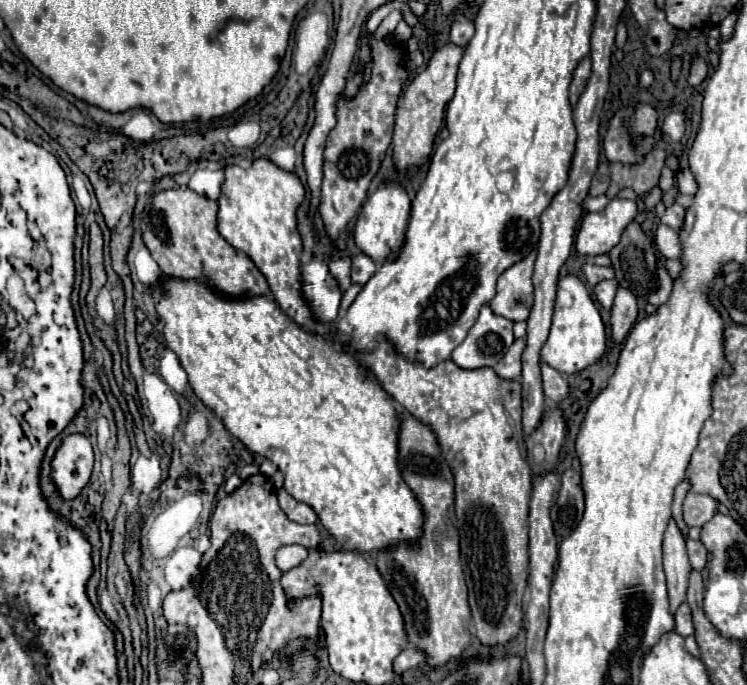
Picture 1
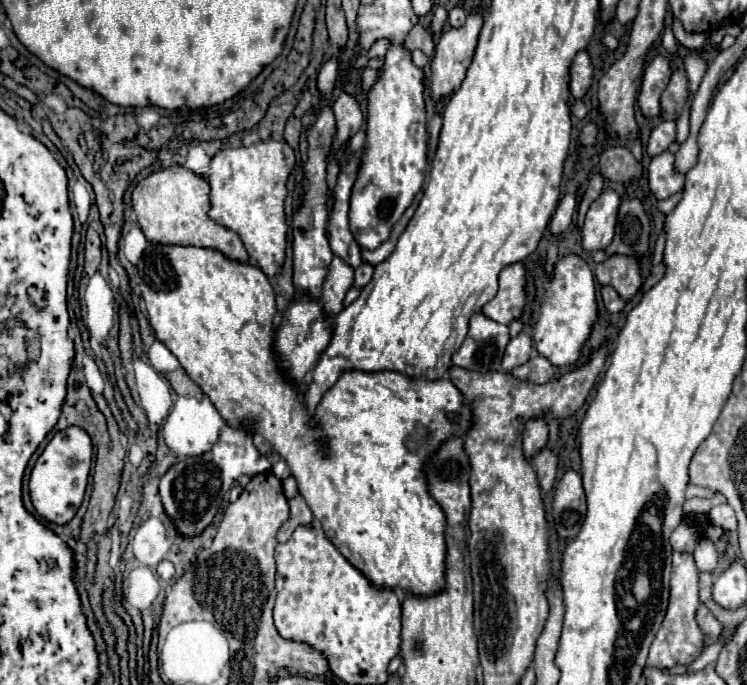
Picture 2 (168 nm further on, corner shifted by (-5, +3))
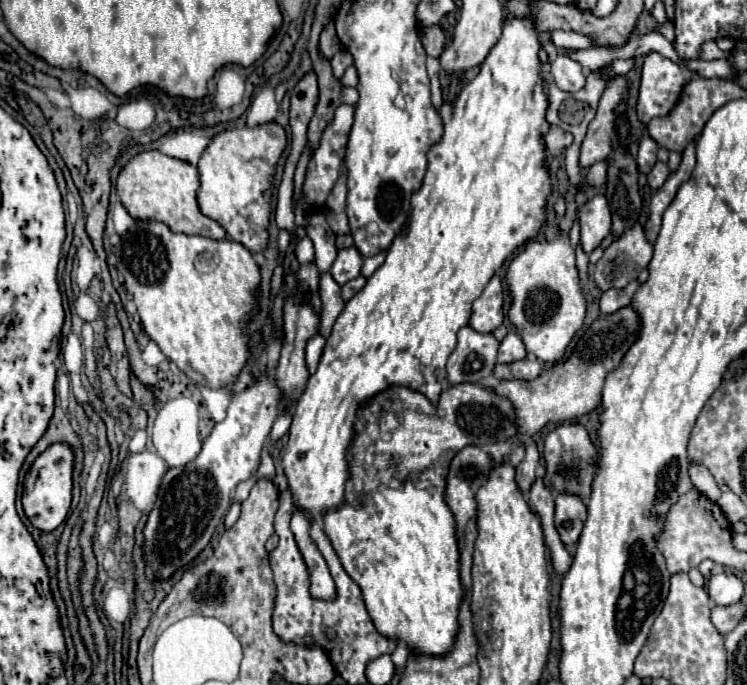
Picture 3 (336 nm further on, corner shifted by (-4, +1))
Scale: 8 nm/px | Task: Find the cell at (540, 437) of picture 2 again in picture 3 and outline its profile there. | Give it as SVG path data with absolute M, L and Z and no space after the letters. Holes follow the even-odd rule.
M531 443L527 447L527 455L525 459L519 463L517 471L515 471L515 481L517 481L517 487L521 489L523 495L529 493L533 481L535 481L535 467L539 463L539 451L537 451L537 445Z

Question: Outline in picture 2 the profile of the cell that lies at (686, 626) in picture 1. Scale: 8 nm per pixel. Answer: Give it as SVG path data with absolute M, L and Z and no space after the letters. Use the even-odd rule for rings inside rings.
M704 605L698 607L698 611L696 611L696 621L698 621L700 629L702 629L708 637L712 637L712 639L718 639L718 637L720 637L722 625L716 621L716 617L714 617Z

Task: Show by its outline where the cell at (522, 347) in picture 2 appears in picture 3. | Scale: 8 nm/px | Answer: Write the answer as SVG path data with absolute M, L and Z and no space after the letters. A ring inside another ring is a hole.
M507 333L507 337L501 341L499 345L499 355L497 361L499 363L513 363L525 357L525 347L523 341L519 339L517 333Z

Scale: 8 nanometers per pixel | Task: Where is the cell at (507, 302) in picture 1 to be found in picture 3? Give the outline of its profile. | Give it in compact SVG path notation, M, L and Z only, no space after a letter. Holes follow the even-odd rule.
M495 275L479 299L471 305L469 325L479 333L493 333L505 319L503 313L503 287L501 279Z

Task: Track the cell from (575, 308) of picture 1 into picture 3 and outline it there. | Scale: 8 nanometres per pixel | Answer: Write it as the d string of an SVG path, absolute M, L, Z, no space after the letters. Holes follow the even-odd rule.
M557 235L553 241L527 241L507 267L507 287L511 307L509 321L515 325L525 349L543 363L555 363L565 355L565 347L581 329L585 319L585 297L581 293L575 267L575 251L567 235Z

